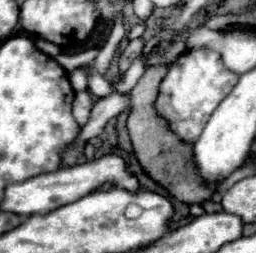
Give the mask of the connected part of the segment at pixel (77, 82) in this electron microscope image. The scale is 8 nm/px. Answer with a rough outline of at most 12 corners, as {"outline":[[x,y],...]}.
{"outline":[[73,70],[69,80],[75,92],[87,90],[83,70]]}

